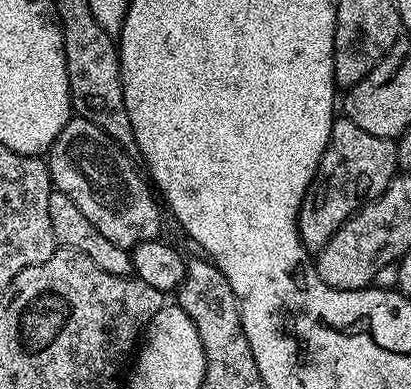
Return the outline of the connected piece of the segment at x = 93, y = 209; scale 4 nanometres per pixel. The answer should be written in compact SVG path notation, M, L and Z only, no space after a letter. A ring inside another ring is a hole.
M76 117L70 118L47 152L52 186L71 197L87 221L91 221L107 241L115 241L115 245L126 249L158 238L162 234L161 211L163 215L162 204L151 190L146 176L140 170L137 172L129 159L132 158L114 139L107 137L103 129Z

